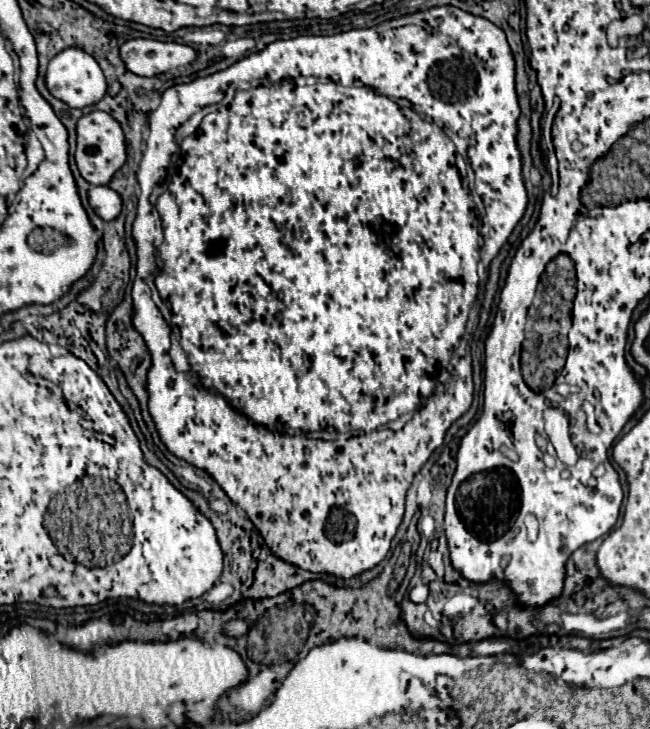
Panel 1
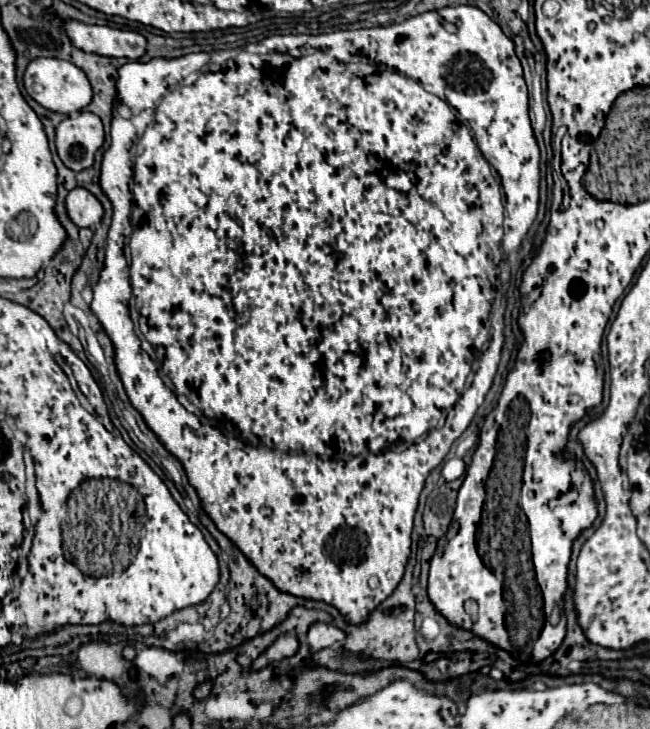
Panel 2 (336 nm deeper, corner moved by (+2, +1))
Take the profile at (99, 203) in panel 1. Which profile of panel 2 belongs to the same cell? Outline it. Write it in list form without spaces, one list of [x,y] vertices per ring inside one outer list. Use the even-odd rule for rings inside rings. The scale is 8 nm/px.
[[[76,187],[68,193],[66,211],[68,211],[68,217],[78,227],[92,227],[92,225],[100,223],[100,219],[104,215],[100,201],[90,191],[86,191],[82,187]]]

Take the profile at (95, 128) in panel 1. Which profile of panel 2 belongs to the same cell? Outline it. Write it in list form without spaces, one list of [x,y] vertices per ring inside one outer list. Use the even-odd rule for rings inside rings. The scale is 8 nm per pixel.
[[[80,111],[56,127],[56,151],[72,171],[82,171],[94,163],[94,153],[104,143],[104,129],[98,115]]]

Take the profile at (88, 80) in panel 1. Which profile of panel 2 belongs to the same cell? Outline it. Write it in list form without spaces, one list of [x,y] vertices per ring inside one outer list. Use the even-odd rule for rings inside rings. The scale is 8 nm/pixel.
[[[38,57],[28,63],[28,67],[24,71],[24,89],[42,107],[56,111],[56,113],[64,113],[64,115],[82,111],[92,99],[92,87],[90,87],[88,77],[84,75],[84,71],[78,69],[70,61],[52,59],[52,57]]]

